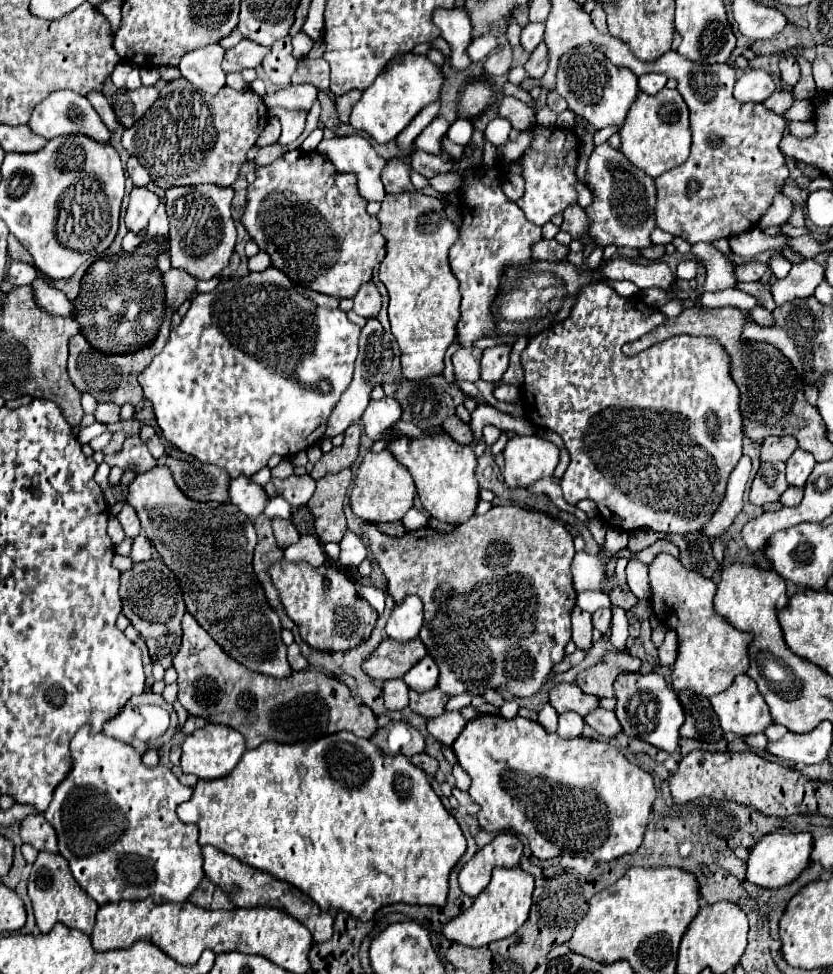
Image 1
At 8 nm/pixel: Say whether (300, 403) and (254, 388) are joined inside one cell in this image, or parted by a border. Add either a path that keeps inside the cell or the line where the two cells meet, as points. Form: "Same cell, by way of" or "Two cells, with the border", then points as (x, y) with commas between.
Same cell, by way of (280, 381)

